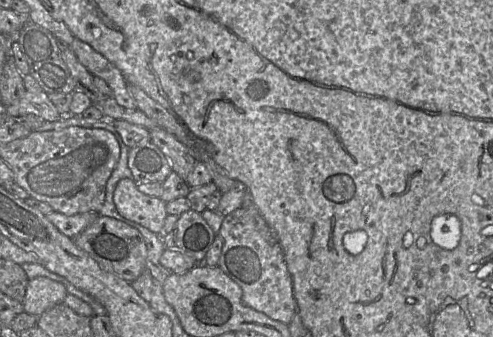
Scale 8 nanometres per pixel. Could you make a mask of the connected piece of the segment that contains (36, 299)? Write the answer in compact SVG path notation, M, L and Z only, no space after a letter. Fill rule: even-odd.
M36 277L28 281L26 294L22 301L24 311L40 316L52 306L62 303L68 294L60 282L47 277Z

